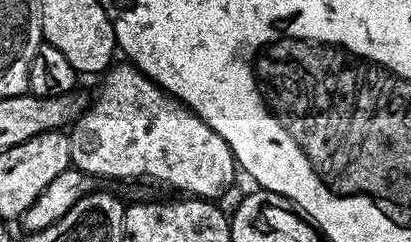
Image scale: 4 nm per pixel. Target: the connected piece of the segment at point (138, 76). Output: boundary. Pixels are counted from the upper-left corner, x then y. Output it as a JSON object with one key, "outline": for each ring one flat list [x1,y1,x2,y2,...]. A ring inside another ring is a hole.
{"outline":[[112,69,102,79,103,87,100,88,95,103,92,106,90,103,70,127,71,166,92,174,97,180,148,178,151,182,168,182,173,189,184,190,184,195,204,200,217,200,228,188,236,185,237,163,229,144,225,144,225,140,221,140,213,128,206,126,178,98,172,98,162,86,156,86,146,74,140,70,126,69]]}

